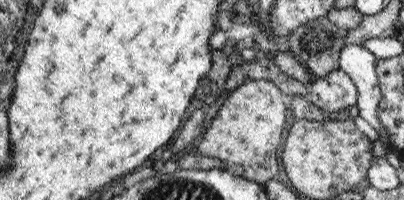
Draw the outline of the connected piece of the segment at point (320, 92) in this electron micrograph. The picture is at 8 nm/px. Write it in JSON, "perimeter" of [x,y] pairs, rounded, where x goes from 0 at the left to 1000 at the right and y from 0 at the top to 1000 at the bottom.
{"perimeter":[[[822,355],[762,425],[762,505],[807,565],[856,565],[881,525],[886,455],[851,355]]]}

